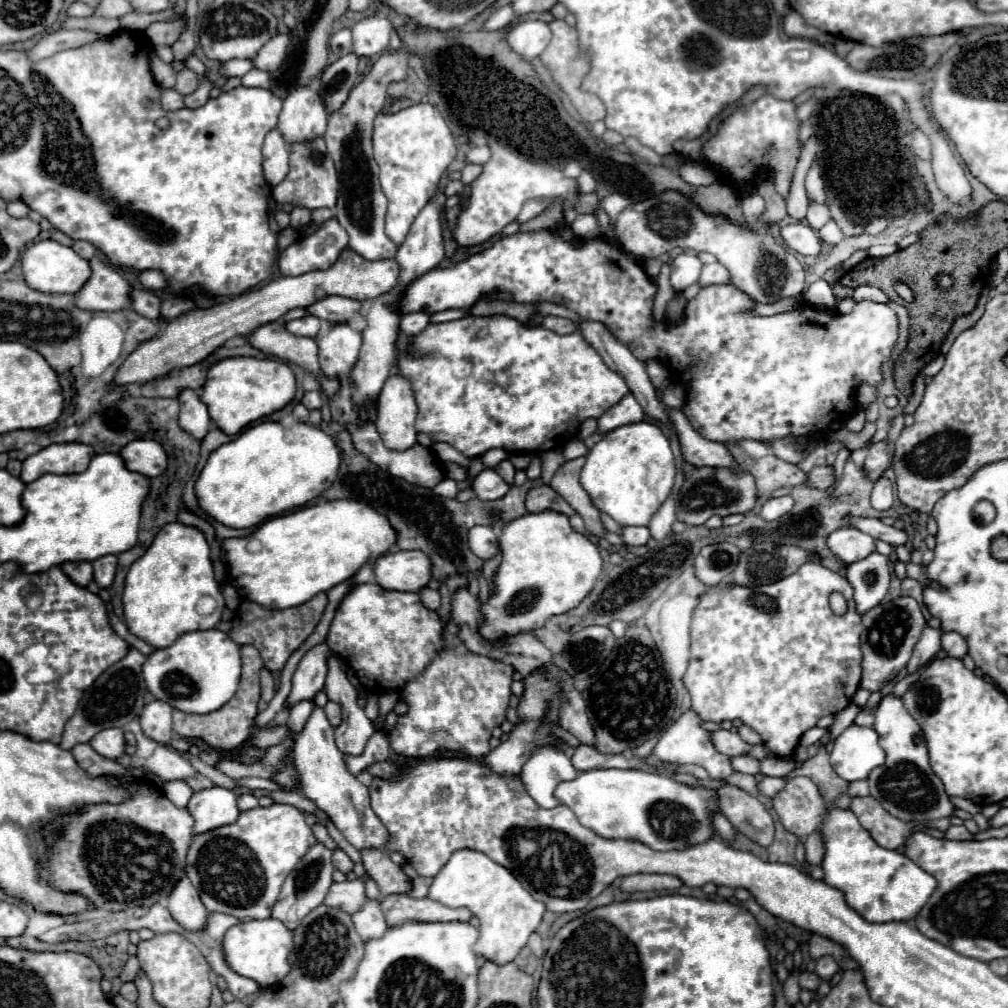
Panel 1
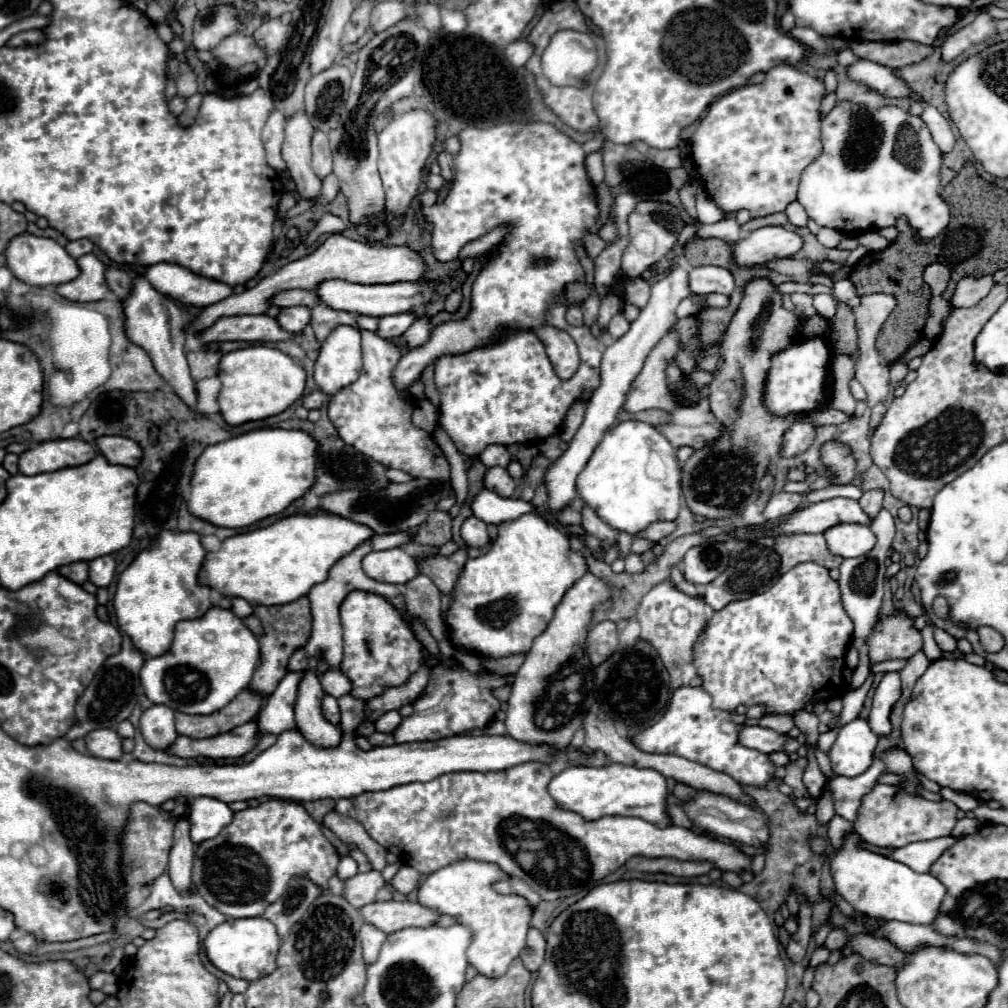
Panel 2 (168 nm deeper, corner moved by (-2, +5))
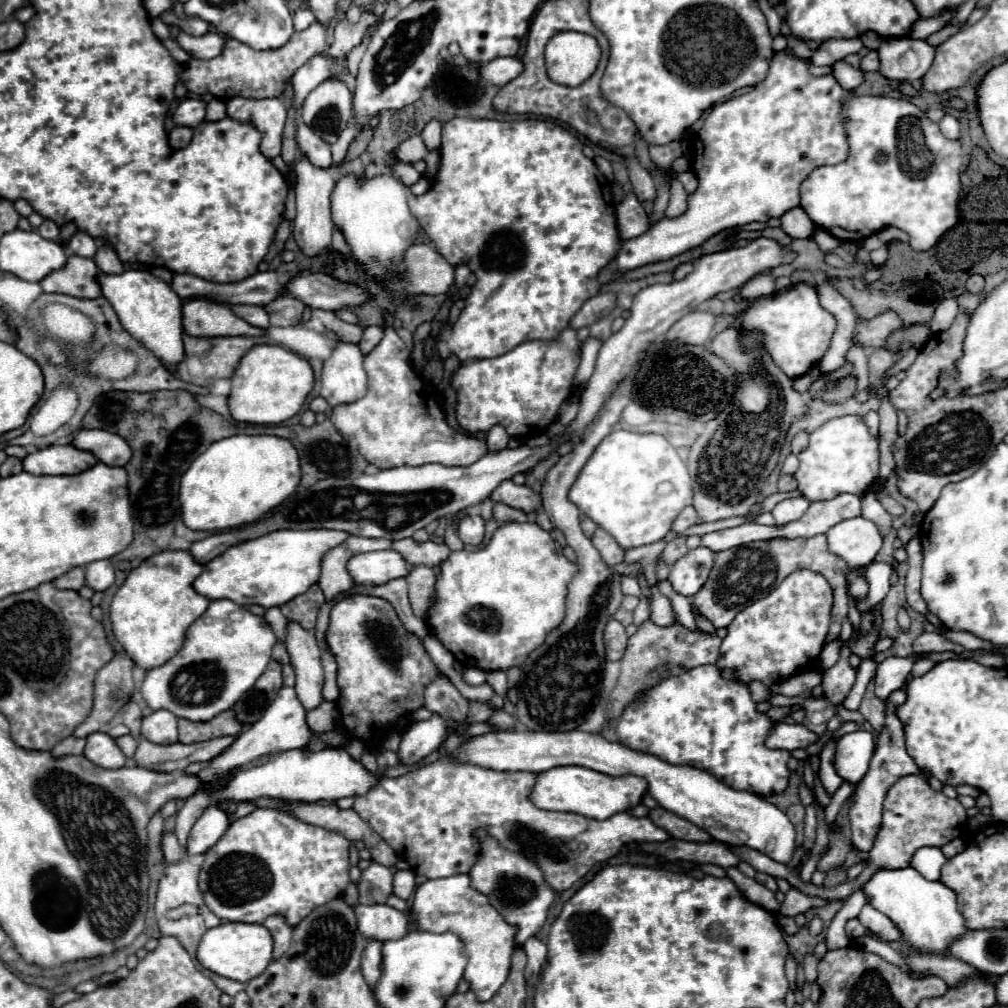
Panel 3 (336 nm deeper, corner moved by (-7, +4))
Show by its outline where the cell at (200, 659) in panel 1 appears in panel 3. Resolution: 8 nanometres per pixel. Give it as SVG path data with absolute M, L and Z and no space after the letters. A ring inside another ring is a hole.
M229 599L211 601L209 609L187 629L185 643L177 651L177 655L165 665L147 671L145 681L141 685L141 695L151 709L167 709L177 717L189 721L209 721L219 713L231 709L241 699L241 695L255 685L255 681L271 661L271 649L275 643L277 637L263 617L253 615L251 611Z

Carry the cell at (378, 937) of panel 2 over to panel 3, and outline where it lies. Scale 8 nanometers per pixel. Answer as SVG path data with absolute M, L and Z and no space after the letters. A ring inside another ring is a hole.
M369 939L367 947L363 951L363 959L361 959L361 971L365 981L373 987L379 977L381 977L381 949L383 949L383 941L377 939Z

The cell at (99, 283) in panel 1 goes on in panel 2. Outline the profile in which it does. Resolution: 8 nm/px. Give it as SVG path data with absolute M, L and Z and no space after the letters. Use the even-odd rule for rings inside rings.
M94 254L80 256L76 262L78 262L78 268L80 268L78 278L64 282L64 284L58 284L56 292L60 296L72 300L72 302L102 300L104 294L108 292L108 286L106 286L106 280L104 280L106 266Z

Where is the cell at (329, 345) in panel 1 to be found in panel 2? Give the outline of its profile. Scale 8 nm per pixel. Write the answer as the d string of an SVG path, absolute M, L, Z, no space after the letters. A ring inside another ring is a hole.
M338 326L324 340L314 366L316 386L332 396L346 384L358 380L362 372L360 356L360 330L352 326Z

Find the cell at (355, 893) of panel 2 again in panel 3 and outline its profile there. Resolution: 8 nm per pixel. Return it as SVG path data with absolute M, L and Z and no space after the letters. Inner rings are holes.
M373 861L361 873L357 887L359 887L359 903L361 905L385 903L393 891L393 873L387 867Z

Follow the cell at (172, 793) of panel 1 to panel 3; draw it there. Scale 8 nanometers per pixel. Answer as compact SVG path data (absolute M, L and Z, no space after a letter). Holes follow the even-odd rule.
M167 831L163 837L163 855L165 855L167 863L175 863L175 861L181 861L185 857L183 849L177 843L177 837L171 831Z

